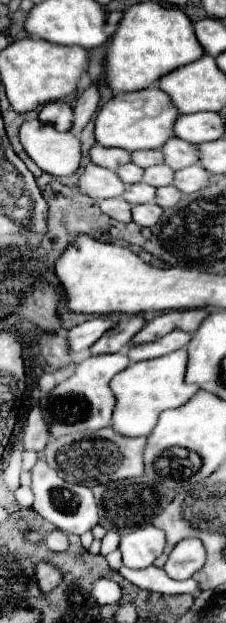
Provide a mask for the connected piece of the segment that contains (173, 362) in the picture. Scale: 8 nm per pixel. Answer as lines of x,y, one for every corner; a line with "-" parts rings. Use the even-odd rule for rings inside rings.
177,349
159,359
131,363
127,369
117,373
109,383
115,397
113,423
111,423
113,431
117,431
121,437
147,437
153,431
161,411
175,409
187,403
189,397
195,395
197,385
187,385
183,381
185,365
187,365
187,351

